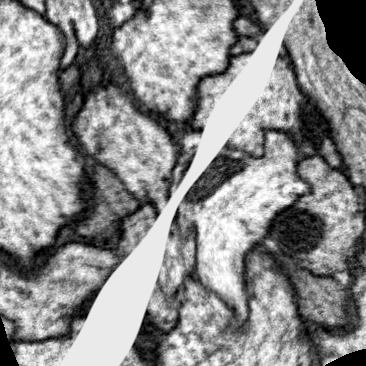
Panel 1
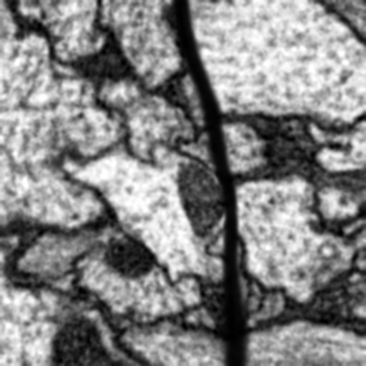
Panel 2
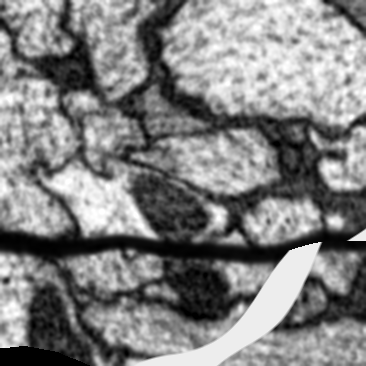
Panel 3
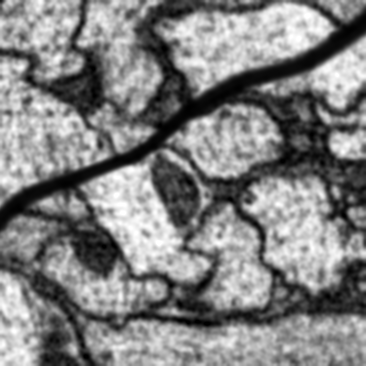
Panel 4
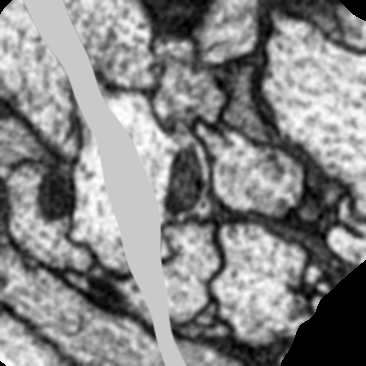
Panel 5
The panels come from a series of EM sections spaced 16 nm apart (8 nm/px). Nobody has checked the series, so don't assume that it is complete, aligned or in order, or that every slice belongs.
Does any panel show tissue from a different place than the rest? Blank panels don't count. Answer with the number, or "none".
none

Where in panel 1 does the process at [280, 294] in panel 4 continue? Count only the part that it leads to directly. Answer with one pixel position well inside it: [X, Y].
[246, 43]

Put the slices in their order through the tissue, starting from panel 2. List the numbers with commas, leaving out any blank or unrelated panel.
2, 3, 1, 5, 4

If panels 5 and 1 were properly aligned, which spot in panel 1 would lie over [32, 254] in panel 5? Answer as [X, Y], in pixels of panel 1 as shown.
[355, 198]

